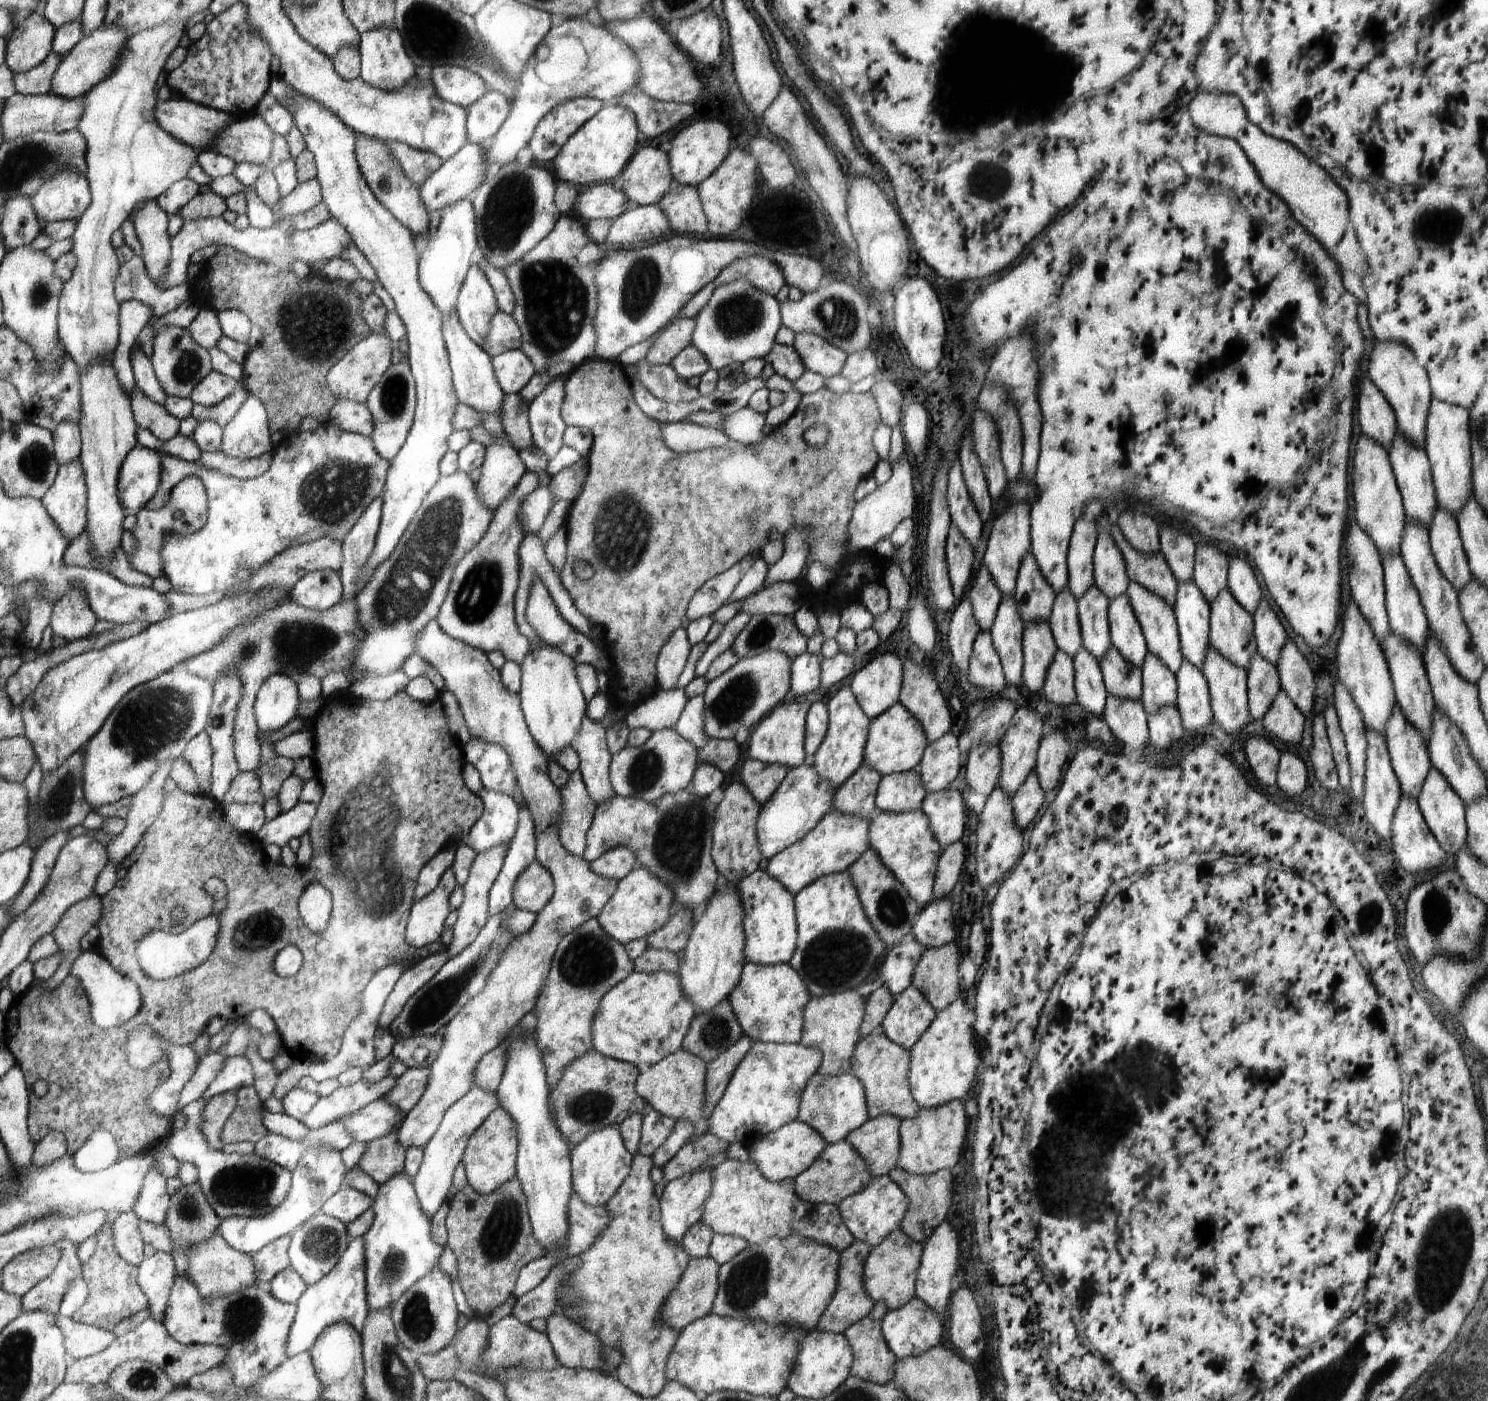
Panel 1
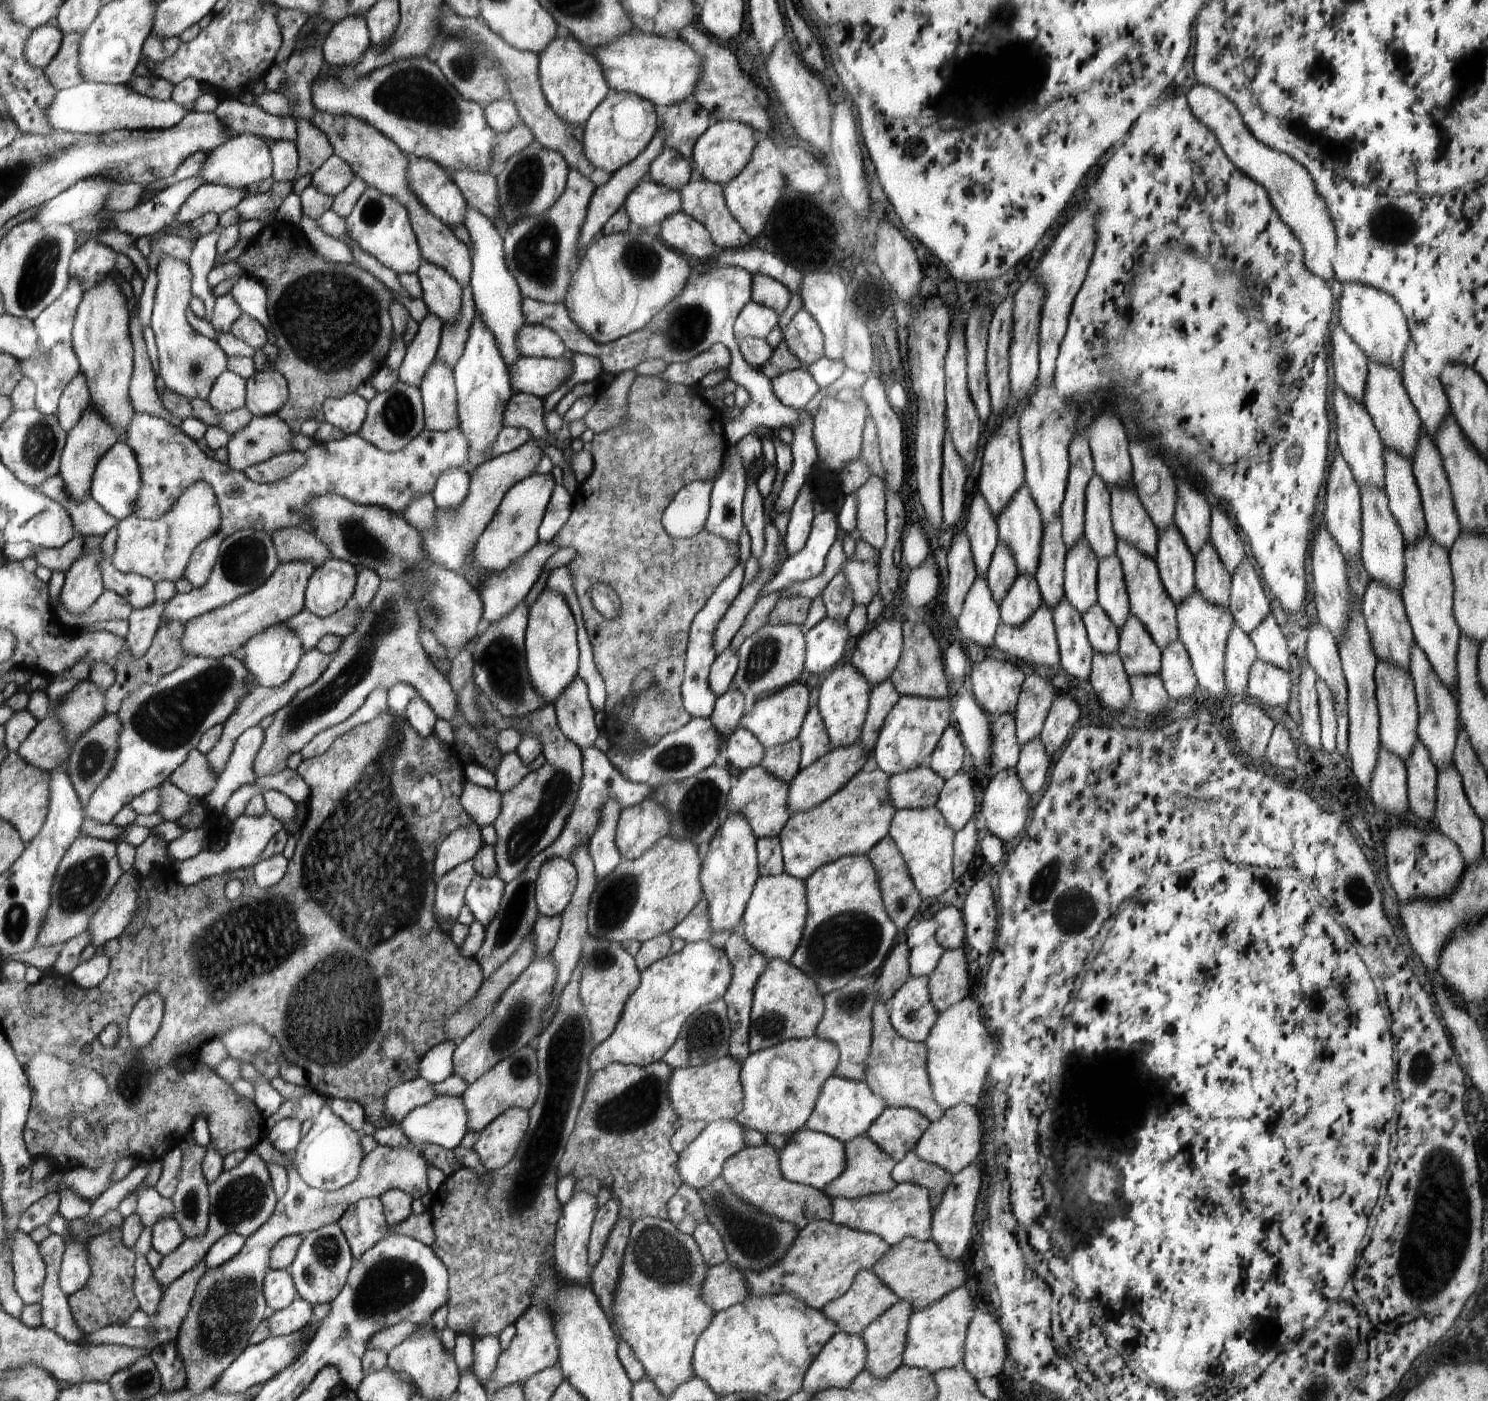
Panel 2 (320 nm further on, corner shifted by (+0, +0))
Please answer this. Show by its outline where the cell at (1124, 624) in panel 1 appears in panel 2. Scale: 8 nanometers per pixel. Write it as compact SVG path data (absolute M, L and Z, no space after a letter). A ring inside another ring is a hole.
M1116 553L1099 560L1097 587L1097 603L1119 632L1131 610L1123 568Z

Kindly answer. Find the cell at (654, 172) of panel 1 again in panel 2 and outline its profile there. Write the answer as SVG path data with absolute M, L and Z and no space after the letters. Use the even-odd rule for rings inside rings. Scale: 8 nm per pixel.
M665 148L654 160L648 179L680 191L690 181L692 167L677 150Z

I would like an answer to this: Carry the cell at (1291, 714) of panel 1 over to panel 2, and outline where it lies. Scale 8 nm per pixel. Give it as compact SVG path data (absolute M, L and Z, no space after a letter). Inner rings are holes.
M1256 659L1250 667L1245 693L1266 707L1287 708L1291 699L1291 676L1288 671Z

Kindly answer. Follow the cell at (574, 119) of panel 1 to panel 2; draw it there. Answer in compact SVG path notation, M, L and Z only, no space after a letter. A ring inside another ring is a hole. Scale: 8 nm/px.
M572 37L558 38L540 54L540 81L545 98L554 112L566 122L583 126L611 91L597 58Z

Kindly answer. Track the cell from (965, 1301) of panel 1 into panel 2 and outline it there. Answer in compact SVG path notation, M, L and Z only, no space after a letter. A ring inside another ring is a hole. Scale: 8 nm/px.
M977 1310L971 1316L969 1336L965 1346L964 1368L979 1381L981 1378L1000 1376L1006 1344L1000 1325L990 1313Z

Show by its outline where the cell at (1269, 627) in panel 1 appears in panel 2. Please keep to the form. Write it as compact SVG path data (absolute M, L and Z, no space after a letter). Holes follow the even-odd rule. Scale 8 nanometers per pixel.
M1246 556L1231 575L1229 609L1235 623L1250 634L1270 613L1270 602L1260 578Z

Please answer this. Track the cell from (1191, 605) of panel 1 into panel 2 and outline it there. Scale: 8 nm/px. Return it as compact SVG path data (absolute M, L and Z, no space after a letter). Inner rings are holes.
M1172 523L1166 530L1157 531L1157 535L1159 539L1155 561L1159 568L1160 578L1170 598L1176 605L1179 605L1186 596L1193 593L1193 590L1196 589L1194 554L1188 548L1175 523Z

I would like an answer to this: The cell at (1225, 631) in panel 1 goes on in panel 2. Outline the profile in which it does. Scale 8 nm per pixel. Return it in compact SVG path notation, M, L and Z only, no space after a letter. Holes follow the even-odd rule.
M1210 540L1193 555L1195 562L1195 588L1214 604L1229 606L1231 574L1222 564Z

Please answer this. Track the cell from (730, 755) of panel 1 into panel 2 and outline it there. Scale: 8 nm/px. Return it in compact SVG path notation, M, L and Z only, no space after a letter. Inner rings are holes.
M740 727L729 736L726 748L728 762L741 771L760 765L765 758L762 743L749 730Z

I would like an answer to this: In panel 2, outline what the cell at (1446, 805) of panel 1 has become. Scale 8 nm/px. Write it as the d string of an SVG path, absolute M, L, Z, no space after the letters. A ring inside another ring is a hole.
M1419 739L1405 760L1405 769L1411 811L1422 820L1433 820L1438 768L1431 761L1428 749Z

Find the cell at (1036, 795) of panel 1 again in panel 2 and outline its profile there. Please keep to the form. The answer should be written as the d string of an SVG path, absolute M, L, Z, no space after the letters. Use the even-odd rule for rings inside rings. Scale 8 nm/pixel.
M1039 736L1026 741L1026 744L1021 746L1019 759L1014 769L1023 788L1030 796L1044 786L1048 778L1050 761L1051 757L1046 752Z

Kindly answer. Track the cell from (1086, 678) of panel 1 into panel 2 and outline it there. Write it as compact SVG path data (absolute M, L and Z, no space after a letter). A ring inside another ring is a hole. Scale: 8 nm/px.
M1064 596L1051 610L1057 634L1060 664L1062 668L1078 678L1088 681L1094 649L1087 637L1082 615Z

